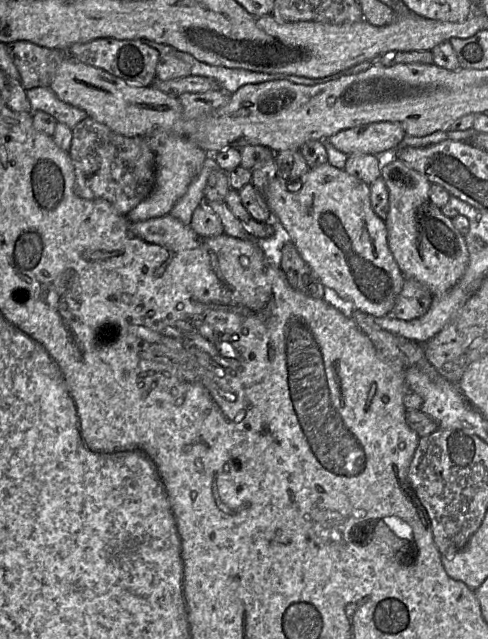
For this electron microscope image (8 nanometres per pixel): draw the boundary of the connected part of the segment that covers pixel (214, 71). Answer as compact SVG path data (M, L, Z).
M140 39L148 46L156 49L160 55L173 55L183 60L190 67L191 74L196 76L209 77L216 80L220 86L220 89L229 94L233 94L240 87L247 84L258 84L266 81L272 81L277 79L285 79L295 84L302 84L307 86L313 86L316 84L324 83L332 79L338 78L338 76L327 76L322 78L306 78L295 75L284 74L266 74L260 72L254 72L239 68L227 68L223 66L212 66L198 61L191 54L179 51L172 46L166 44L160 44L147 39Z

